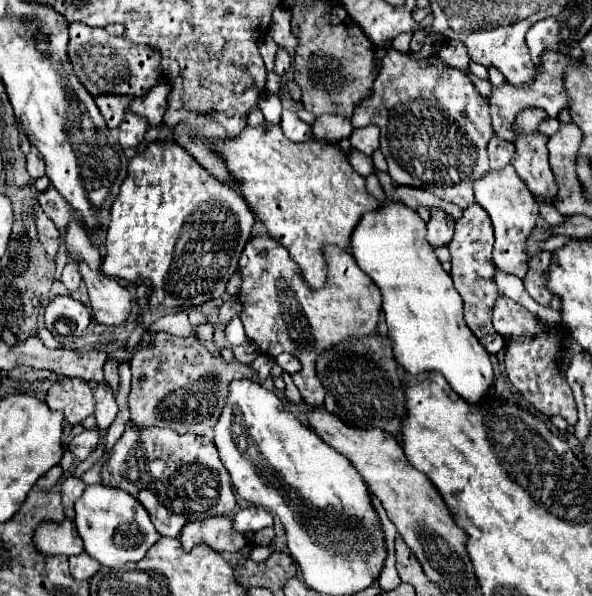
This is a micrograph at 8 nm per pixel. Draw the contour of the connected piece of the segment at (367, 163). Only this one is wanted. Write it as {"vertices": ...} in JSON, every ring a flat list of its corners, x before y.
{"vertices":[[350,148,350,152,346,154,346,158,348,158,348,162,352,164,352,168,354,168,358,174,362,174,362,176,370,176,370,174,374,174,374,170,376,170,372,158,366,156,366,154,360,154,358,150,352,150,352,148]]}

